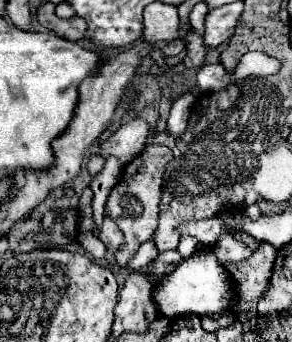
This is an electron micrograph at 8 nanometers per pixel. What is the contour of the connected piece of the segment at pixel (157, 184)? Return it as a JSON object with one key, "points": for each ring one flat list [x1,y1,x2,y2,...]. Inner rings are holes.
{"points":[[149,144,145,146,145,150,141,152,141,156,137,156,131,164,125,166,121,182,111,190,109,198,107,198,107,212,109,216,117,222,119,230,125,234,125,242,123,246,115,252,115,260,119,266,125,266,129,262,129,258,137,252,137,248,151,240,151,234,155,232,155,226,159,222,159,204,163,192,163,174,166,165,173,159,173,154,167,146,159,146,159,144]]}

